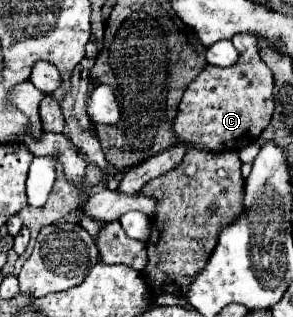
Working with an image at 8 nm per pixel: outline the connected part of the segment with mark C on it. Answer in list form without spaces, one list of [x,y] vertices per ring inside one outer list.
[[[237,33],[233,35],[233,45],[241,53],[241,59],[227,67],[213,67],[209,65],[187,89],[185,95],[179,103],[179,113],[175,117],[175,133],[189,143],[191,147],[197,149],[207,149],[207,151],[225,151],[225,149],[241,149],[261,135],[261,131],[267,127],[271,113],[273,113],[273,75],[267,69],[267,65],[259,59],[259,47],[257,47],[257,37],[249,33]]]

